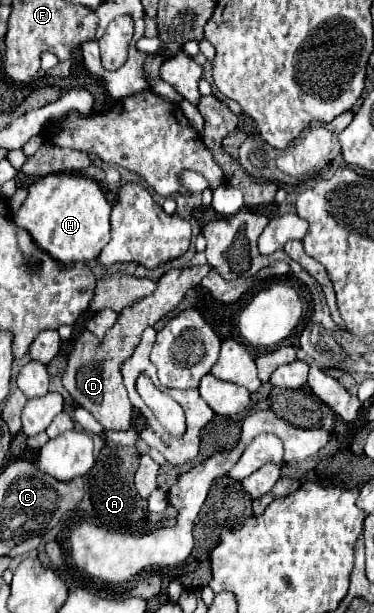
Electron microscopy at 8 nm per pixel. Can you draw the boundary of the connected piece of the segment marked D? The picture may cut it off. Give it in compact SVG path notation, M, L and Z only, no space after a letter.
M210 265L190 267L190 269L172 269L172 271L164 273L152 295L130 303L128 307L124 307L118 313L116 325L112 327L112 331L108 331L104 335L102 341L98 337L88 337L88 331L84 331L78 337L78 341L76 341L76 345L74 345L70 357L68 357L68 367L62 375L62 385L72 395L74 403L88 409L104 429L112 429L112 431L130 429L132 403L130 403L126 389L122 385L120 367L138 347L142 331L146 327L152 327L164 315L168 315L184 299L186 291L196 287L208 271L210 271Z

